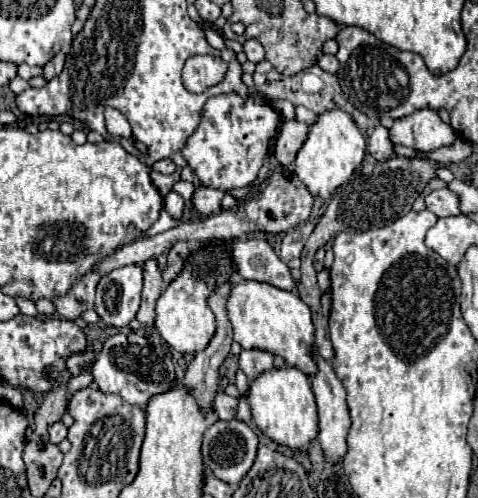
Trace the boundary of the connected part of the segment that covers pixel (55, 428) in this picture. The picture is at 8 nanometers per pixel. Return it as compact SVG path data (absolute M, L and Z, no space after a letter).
M59 420L59 422L55 422L51 428L49 428L49 436L51 436L51 442L53 444L59 444L65 436L67 436L67 428L65 428L65 424Z

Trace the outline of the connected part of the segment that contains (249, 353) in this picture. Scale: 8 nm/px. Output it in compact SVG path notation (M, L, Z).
M243 350L239 354L239 368L247 374L247 378L253 380L273 368L273 354L263 350Z

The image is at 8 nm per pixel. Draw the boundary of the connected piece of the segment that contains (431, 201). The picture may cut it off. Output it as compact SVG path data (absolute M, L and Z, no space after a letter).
M441 188L441 190L427 194L425 206L435 216L457 216L457 214L461 214L459 212L459 198L449 188Z

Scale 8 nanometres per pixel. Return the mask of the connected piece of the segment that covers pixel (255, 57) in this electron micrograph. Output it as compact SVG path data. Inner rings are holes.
M251 38L251 40L247 40L247 42L243 44L243 52L245 52L247 60L251 60L251 62L255 62L255 64L265 58L265 50L263 50L261 42L257 42L255 38Z

